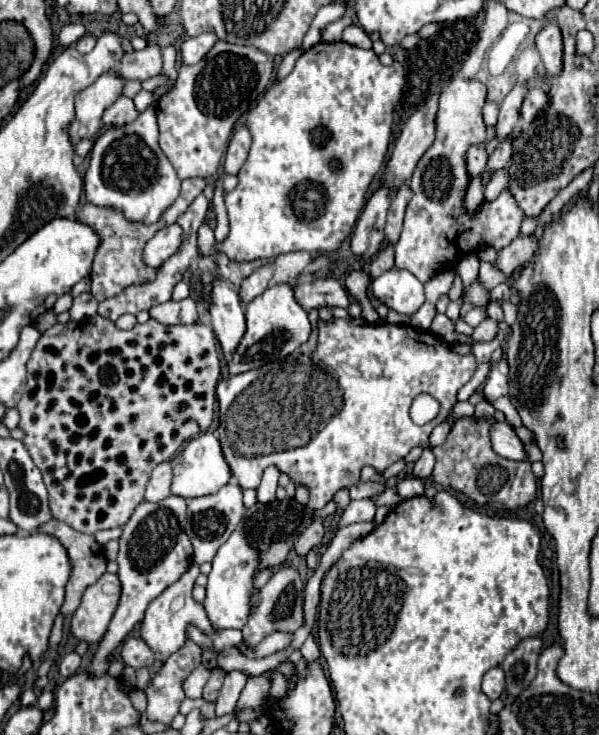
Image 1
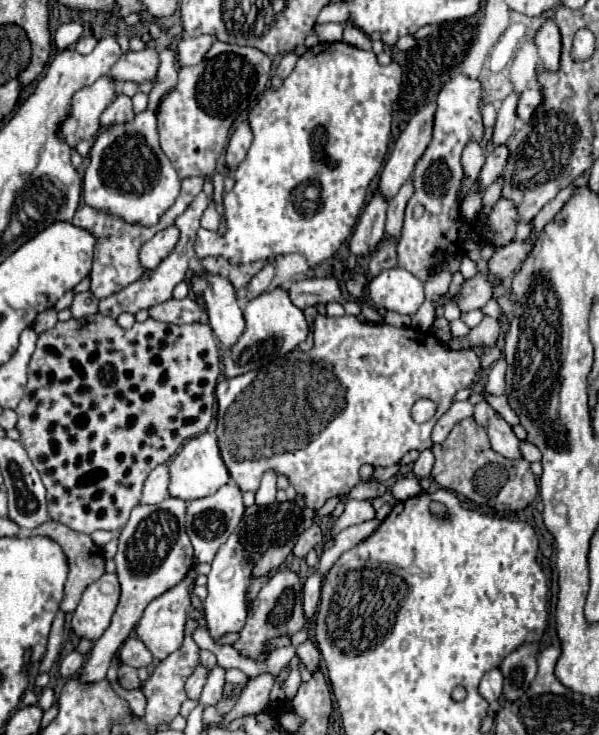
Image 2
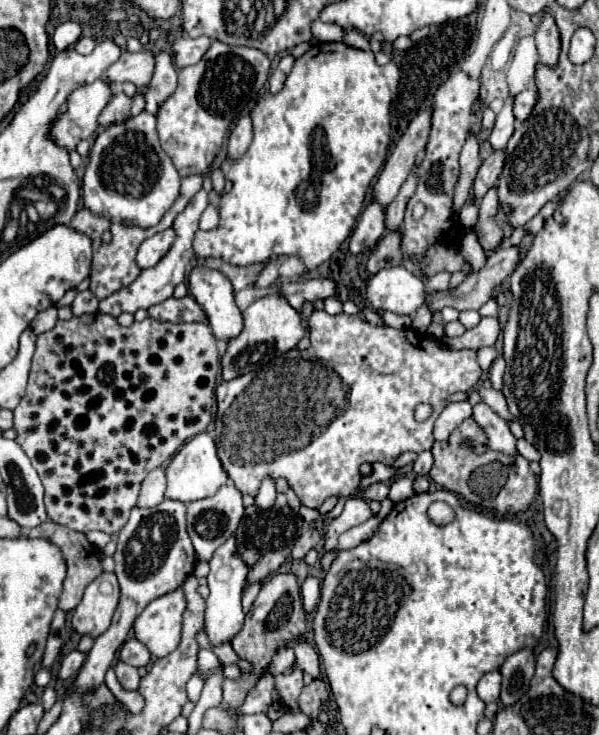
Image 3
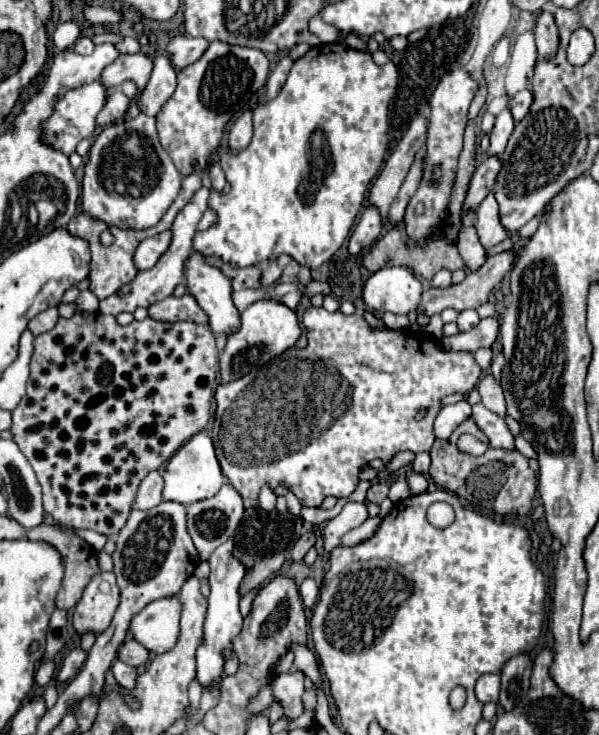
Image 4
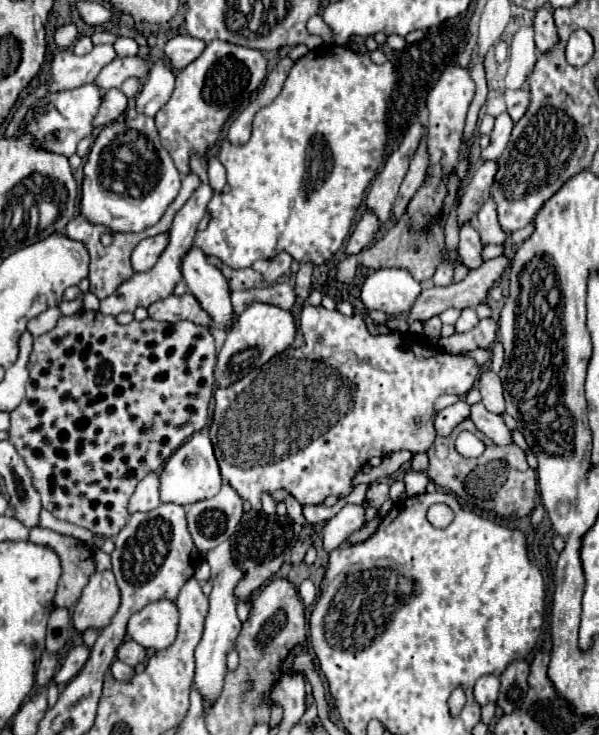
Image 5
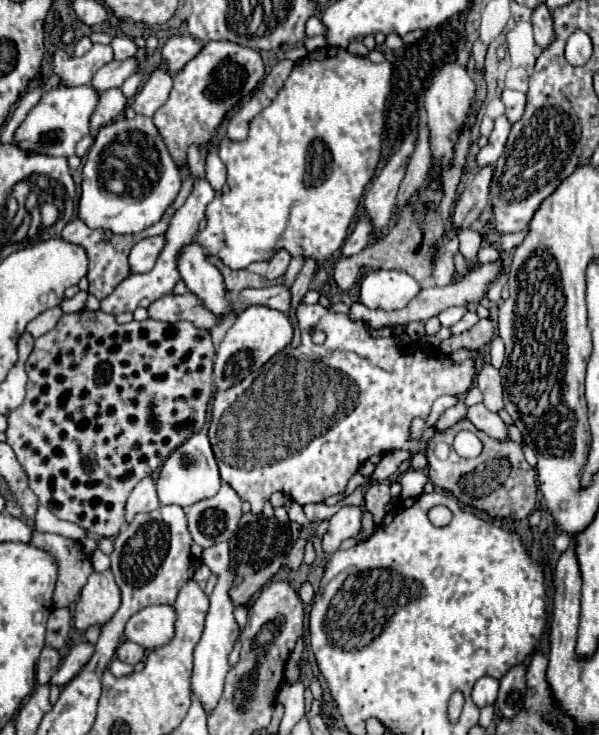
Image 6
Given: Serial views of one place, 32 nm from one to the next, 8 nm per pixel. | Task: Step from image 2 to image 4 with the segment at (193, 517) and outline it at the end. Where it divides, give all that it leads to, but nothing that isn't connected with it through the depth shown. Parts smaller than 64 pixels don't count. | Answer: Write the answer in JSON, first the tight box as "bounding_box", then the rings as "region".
{"bounding_box":[186,484,244,560],"region":[[[224,484],[216,496],[198,500],[198,502],[190,504],[186,510],[188,510],[188,532],[192,536],[192,542],[198,550],[200,560],[208,560],[210,554],[234,534],[234,530],[238,528],[242,514],[244,514],[242,496],[236,492],[236,488],[232,488],[232,484]]]}

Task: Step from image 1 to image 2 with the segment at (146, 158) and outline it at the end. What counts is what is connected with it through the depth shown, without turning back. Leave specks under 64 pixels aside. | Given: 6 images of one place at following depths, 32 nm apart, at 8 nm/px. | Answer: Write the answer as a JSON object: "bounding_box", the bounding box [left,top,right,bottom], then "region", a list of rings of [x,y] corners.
{"bounding_box":[84,110,180,226],"region":[[[144,110],[132,122],[110,126],[98,134],[84,174],[84,202],[88,206],[108,210],[132,224],[152,226],[174,204],[178,194],[180,178],[158,146],[156,114],[152,110]]]}

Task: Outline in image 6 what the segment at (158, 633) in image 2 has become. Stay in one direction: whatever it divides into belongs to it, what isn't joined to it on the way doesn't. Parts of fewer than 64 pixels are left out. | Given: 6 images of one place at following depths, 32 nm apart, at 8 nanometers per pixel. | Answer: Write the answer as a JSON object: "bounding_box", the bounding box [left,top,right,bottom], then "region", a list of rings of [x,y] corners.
{"bounding_box":[124,604,176,650],"region":[[[154,604],[134,614],[124,630],[124,636],[146,650],[162,648],[172,642],[176,624],[176,610],[170,604]]]}

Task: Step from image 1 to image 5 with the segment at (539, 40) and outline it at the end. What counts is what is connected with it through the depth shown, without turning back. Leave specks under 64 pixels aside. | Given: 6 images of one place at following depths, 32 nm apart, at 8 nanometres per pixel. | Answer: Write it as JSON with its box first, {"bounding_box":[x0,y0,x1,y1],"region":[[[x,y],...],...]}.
{"bounding_box":[534,8,558,54],"region":[[[540,8],[540,10],[536,12],[534,32],[536,32],[536,46],[538,46],[538,52],[540,52],[540,54],[550,52],[550,50],[556,46],[558,32],[556,32],[556,24],[554,24],[554,20],[552,20],[552,12],[550,12],[550,10]]]}

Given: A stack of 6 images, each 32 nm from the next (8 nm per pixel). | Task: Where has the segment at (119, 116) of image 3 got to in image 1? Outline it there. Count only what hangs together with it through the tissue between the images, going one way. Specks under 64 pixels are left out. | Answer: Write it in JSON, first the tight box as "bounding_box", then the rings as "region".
{"bounding_box":[102,96,138,126],"region":[[[120,96],[102,116],[102,122],[106,126],[124,126],[124,124],[130,124],[132,120],[136,120],[138,116],[138,110],[134,106],[134,102],[126,96]]]}

